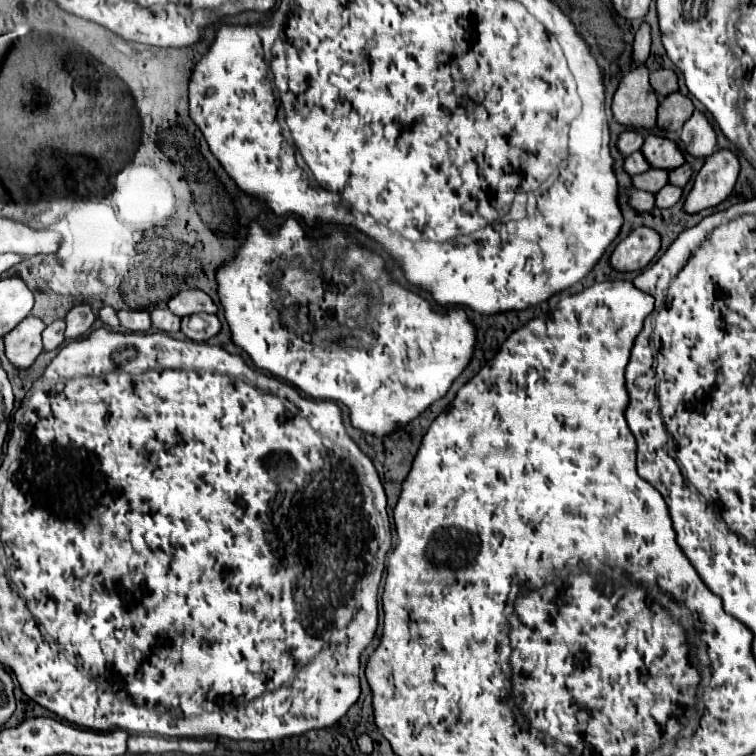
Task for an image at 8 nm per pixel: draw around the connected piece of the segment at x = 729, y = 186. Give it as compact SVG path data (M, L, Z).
M718 149L706 157L704 167L694 179L694 187L686 199L684 209L688 213L698 213L706 207L722 203L734 189L740 173L738 155L730 149Z

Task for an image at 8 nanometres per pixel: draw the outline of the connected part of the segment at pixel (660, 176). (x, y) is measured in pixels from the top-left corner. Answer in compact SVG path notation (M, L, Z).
M648 169L642 175L634 175L632 181L634 181L636 189L658 193L668 183L668 171L666 169Z

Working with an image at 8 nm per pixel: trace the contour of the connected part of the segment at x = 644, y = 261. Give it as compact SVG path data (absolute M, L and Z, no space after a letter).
M638 227L616 245L610 263L618 271L644 269L660 251L660 241L662 239L658 231L650 227Z

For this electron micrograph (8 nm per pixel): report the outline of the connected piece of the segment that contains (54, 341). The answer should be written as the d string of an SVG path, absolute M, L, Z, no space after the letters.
M56 319L54 323L50 323L44 329L42 339L44 339L44 349L46 351L54 351L64 343L64 329L66 329L66 321L64 319Z

